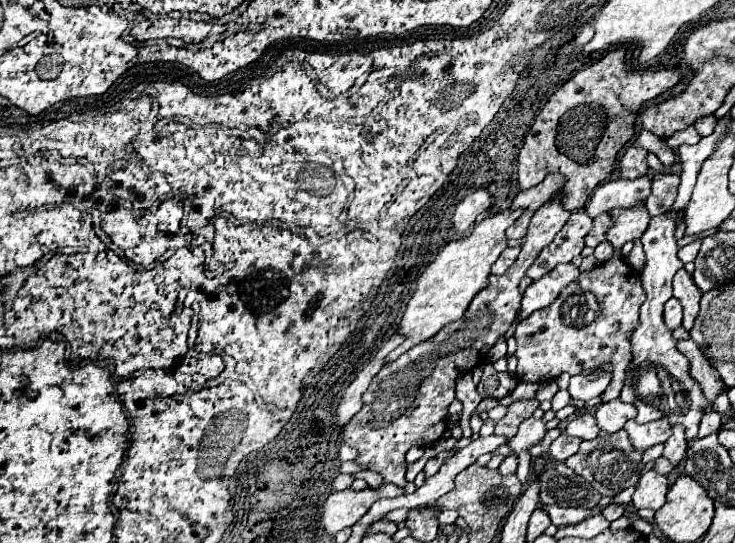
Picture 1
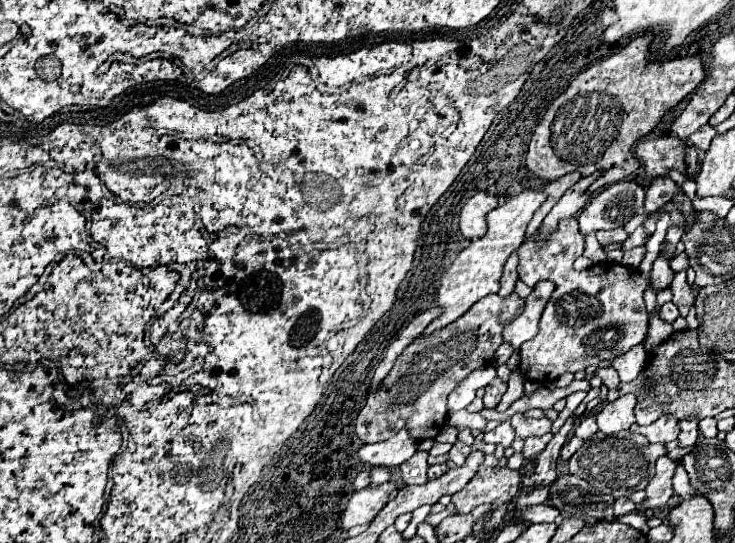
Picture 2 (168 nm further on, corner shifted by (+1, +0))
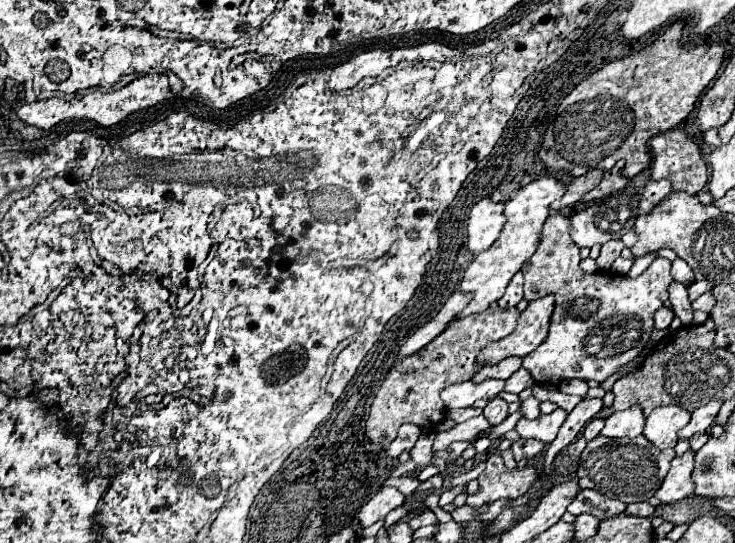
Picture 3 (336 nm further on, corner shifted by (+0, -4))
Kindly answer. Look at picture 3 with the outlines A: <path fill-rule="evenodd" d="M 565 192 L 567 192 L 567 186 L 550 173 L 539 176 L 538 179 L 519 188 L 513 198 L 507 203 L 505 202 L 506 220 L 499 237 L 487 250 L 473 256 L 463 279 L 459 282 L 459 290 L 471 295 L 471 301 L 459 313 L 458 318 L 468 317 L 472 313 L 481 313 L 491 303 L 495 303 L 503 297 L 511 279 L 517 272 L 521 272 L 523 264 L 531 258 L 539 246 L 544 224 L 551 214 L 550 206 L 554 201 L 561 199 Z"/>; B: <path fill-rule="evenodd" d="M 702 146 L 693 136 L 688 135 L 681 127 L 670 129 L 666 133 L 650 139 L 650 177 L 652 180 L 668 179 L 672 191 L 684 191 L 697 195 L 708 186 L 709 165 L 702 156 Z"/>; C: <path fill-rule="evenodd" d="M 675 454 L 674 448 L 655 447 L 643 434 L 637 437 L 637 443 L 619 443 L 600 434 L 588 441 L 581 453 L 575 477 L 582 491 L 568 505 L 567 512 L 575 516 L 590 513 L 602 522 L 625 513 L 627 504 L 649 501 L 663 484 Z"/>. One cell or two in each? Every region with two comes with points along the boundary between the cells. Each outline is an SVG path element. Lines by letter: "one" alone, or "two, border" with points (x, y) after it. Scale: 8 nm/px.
A: one
B: one
C: two, border (581, 489), (595, 490), (611, 498), (628, 503)

